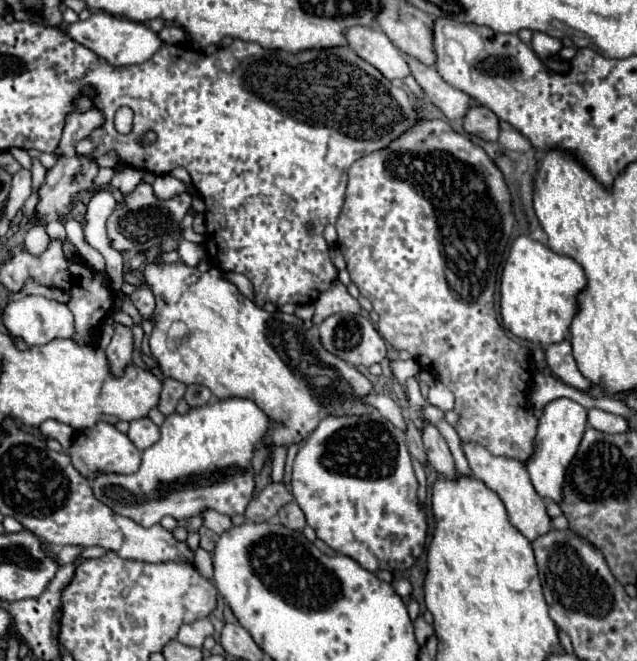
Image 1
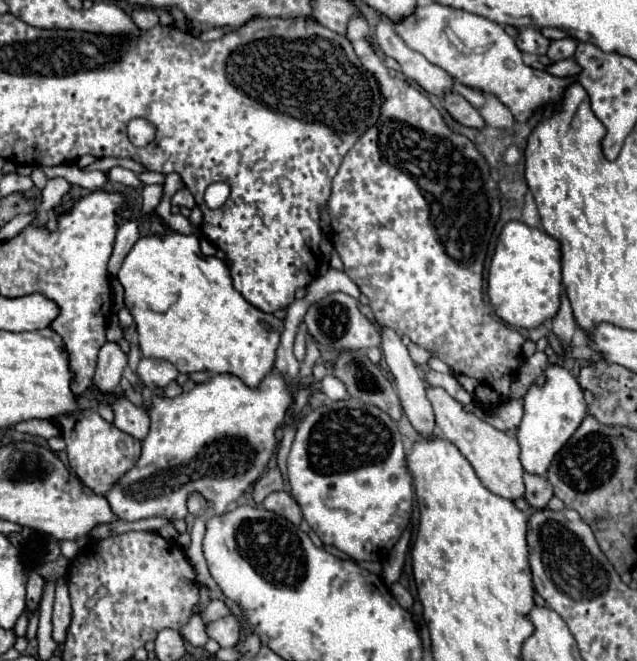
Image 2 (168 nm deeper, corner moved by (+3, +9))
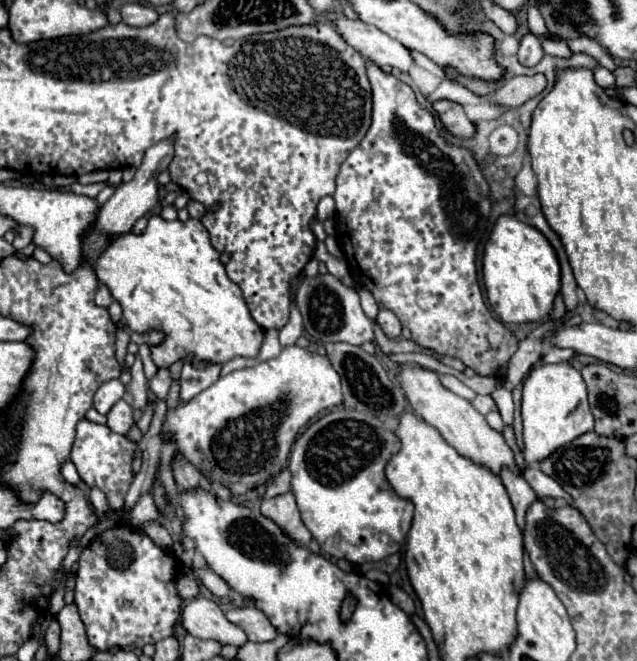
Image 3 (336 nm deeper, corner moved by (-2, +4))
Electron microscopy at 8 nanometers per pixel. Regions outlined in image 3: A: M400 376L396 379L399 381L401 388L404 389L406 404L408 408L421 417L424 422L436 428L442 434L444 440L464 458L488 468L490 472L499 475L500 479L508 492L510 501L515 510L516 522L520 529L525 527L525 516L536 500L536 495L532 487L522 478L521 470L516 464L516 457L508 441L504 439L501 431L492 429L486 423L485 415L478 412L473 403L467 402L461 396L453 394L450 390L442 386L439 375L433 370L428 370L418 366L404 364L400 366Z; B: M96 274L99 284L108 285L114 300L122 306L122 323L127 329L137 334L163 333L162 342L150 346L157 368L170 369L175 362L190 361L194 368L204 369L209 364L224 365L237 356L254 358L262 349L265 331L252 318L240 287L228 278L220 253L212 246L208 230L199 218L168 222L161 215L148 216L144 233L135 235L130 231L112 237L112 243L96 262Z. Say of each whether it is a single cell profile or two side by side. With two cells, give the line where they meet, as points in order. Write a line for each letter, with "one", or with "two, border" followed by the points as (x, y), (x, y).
A: two, border (520, 474), (508, 467), (504, 467), (499, 475)
B: one

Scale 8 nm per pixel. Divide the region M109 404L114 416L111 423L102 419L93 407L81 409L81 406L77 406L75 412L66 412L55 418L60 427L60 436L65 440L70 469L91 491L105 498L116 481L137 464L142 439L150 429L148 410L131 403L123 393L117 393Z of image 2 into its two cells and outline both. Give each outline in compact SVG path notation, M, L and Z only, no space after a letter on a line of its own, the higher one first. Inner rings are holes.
M117 393L116 398L109 403L113 411L113 425L120 431L132 435L135 439L145 439L150 429L148 410L129 401L123 393Z
M77 406L75 412L58 415L55 420L60 427L60 436L65 440L70 469L91 491L107 498L116 481L137 464L142 440L120 431L113 422L102 419L93 407L81 409L81 406Z

